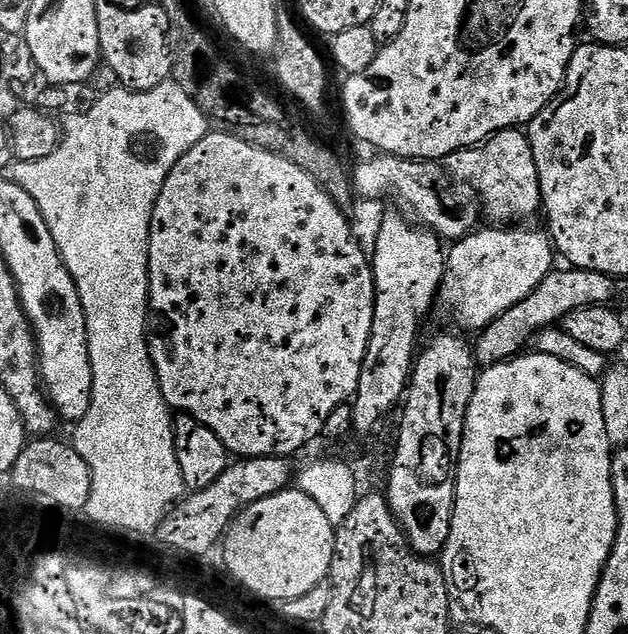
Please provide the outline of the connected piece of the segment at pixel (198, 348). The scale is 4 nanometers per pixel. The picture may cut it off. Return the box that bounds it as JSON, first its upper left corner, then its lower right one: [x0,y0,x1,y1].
[149,130,374,458]

